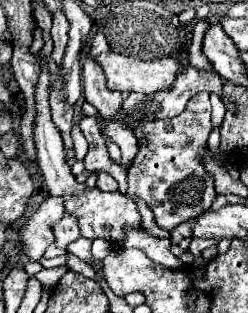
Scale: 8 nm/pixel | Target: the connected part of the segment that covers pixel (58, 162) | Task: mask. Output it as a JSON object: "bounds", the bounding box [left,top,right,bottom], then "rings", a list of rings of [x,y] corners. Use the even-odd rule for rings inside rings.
{"bounds":[34,53,140,245],"rings":[[[38,53],[38,63],[40,63],[40,77],[36,83],[36,121],[34,121],[34,147],[36,147],[36,161],[38,167],[46,179],[48,191],[52,197],[62,197],[64,207],[68,213],[78,217],[78,227],[80,235],[88,239],[106,239],[114,245],[122,245],[124,237],[124,227],[140,227],[140,213],[136,209],[136,203],[128,199],[126,195],[120,195],[118,191],[114,193],[104,193],[100,189],[86,189],[84,183],[78,183],[76,177],[70,171],[70,165],[64,161],[64,145],[58,127],[50,119],[50,105],[48,105],[48,85],[50,85],[50,69],[46,59]]]}

